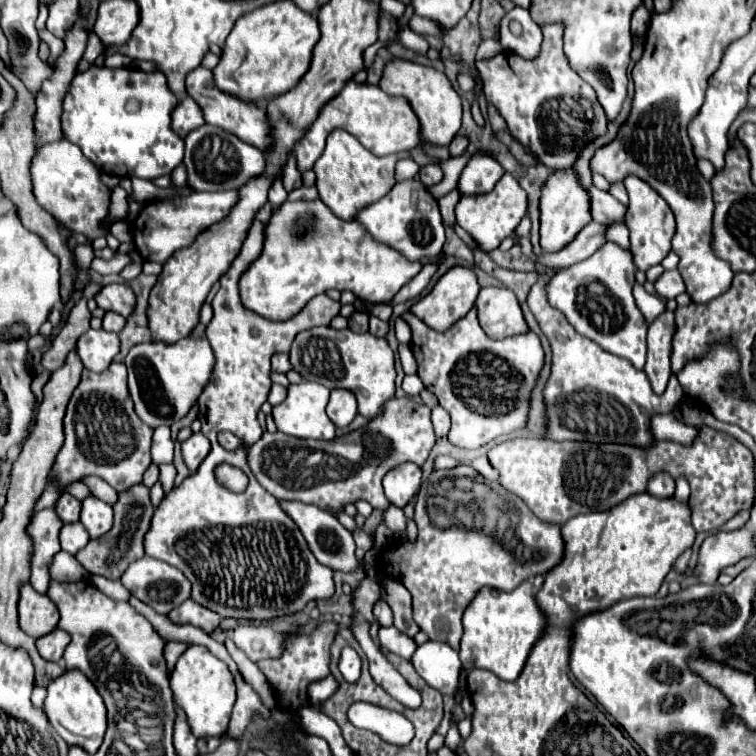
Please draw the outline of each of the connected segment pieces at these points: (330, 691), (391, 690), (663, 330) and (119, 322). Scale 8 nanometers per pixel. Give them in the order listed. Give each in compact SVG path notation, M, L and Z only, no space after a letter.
M329 675L317 683L313 683L313 687L309 687L309 699L313 699L313 703L321 703L325 699L329 699L331 695L335 695L339 689L339 681Z
M351 619L351 631L355 635L355 639L359 641L363 653L369 659L369 671L371 677L375 679L375 683L379 683L393 699L397 699L399 703L403 703L405 707L417 709L419 705L419 693L417 689L413 689L399 673L397 669L385 659L385 655L376 646L371 637L369 637L369 623L367 621L357 621Z
M665 311L659 315L651 325L647 333L647 363L645 373L651 381L651 387L657 395L661 395L667 387L667 381L671 377L669 369L669 355L671 355L671 337L675 331L673 313Z
M107 311L105 317L103 317L103 329L105 331L121 331L121 327L125 325L125 317L121 317L119 313L115 311Z

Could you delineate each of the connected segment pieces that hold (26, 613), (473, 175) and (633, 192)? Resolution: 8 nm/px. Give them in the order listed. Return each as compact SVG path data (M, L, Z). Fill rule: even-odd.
M23 583L19 589L19 625L33 639L53 631L59 623L59 611L55 603L37 593L29 583Z
M473 155L469 163L463 167L461 177L457 181L457 189L461 195L479 195L489 193L495 183L503 175L503 167L489 155Z
M627 177L625 181L627 193L629 193L629 205L627 205L627 217L625 225L631 231L631 253L633 261L639 271L647 271L653 265L659 265L667 253L671 251L671 239L675 233L675 219L669 209L669 205L653 191L649 185L645 185L641 179Z

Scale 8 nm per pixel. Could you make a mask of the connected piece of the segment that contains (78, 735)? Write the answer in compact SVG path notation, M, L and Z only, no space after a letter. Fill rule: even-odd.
M65 669L65 675L59 675L47 685L47 699L45 699L45 713L53 729L67 741L67 745L79 745L89 755L95 755L103 743L103 735L107 729L107 709L97 693L97 687L87 679L85 673L79 669Z

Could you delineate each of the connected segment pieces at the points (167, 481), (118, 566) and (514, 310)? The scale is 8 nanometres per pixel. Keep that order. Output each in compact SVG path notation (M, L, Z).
M165 463L165 465L161 465L161 483L163 483L165 493L173 487L175 477L177 477L177 469L175 469L173 463Z
M135 483L125 491L119 491L119 499L113 505L115 517L113 517L113 527L103 535L103 545L101 539L89 541L87 547L83 547L75 559L93 575L105 575L107 579L119 579L125 569L131 565L131 561L137 561L143 557L143 537L147 533L147 527L151 523L151 515L155 511L151 503L151 493L149 487L143 483Z
M485 287L477 295L477 319L491 339L503 339L529 331L513 291L505 287Z

